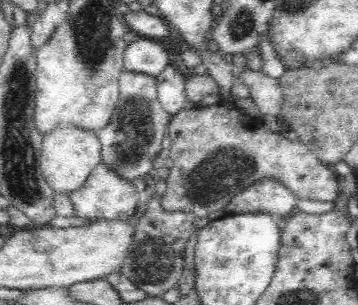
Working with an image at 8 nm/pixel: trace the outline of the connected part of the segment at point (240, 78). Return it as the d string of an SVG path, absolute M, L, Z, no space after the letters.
M240 67L232 71L233 81L248 86L250 96L261 116L279 116L282 105L282 90L277 79L264 75L260 70Z

